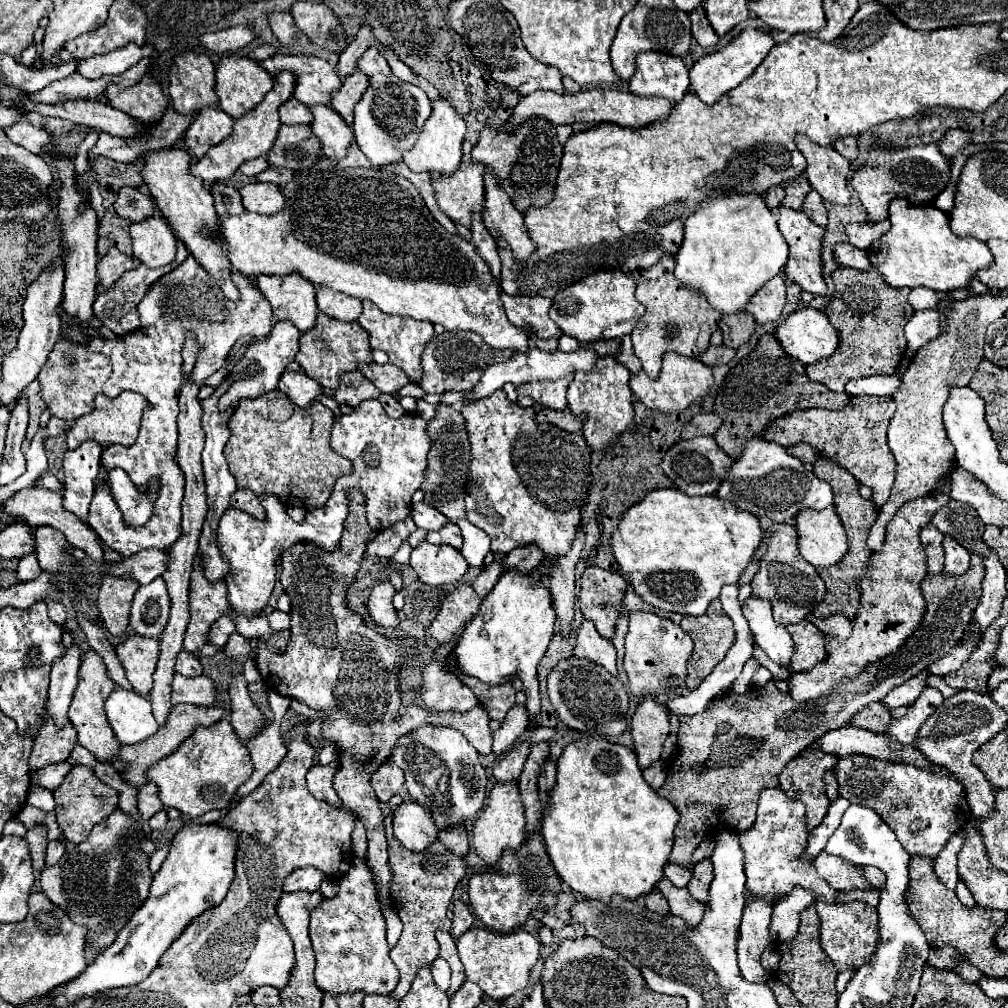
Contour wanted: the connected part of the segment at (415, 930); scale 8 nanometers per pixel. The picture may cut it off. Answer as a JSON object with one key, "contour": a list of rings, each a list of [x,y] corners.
{"contour":[[[392,812],[386,814],[384,828],[386,828],[386,838],[388,838],[390,866],[394,870],[392,902],[394,902],[394,908],[404,924],[404,932],[400,936],[400,942],[390,952],[392,962],[400,970],[400,982],[394,988],[394,992],[388,996],[394,996],[394,1000],[400,1000],[406,996],[408,988],[412,986],[416,970],[420,966],[432,964],[438,958],[438,944],[436,944],[434,932],[436,930],[450,930],[450,920],[446,918],[446,912],[452,902],[456,886],[460,884],[460,880],[466,874],[466,860],[452,856],[452,852],[448,852],[448,848],[444,848],[444,844],[440,840],[436,840],[424,852],[406,850],[392,834]]]}

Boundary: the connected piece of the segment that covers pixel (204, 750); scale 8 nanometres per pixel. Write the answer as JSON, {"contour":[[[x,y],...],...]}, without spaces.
{"contour":[[[222,718],[212,726],[196,726],[190,740],[184,740],[176,752],[172,752],[164,760],[158,760],[152,768],[148,768],[146,778],[158,786],[158,798],[162,800],[164,806],[176,808],[182,814],[186,814],[188,818],[196,818],[196,816],[206,814],[208,810],[226,808],[230,798],[236,794],[236,788],[242,782],[246,782],[252,776],[252,772],[254,772],[254,766],[250,760],[250,752],[240,742],[240,738],[232,730],[230,722],[226,718]]]}

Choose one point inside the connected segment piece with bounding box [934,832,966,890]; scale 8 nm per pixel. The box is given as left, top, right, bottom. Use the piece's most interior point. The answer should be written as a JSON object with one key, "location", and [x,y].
{"location":[945,863]}

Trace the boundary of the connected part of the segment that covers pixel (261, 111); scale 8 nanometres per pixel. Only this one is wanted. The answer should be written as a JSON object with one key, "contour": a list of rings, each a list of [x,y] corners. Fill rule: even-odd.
{"contour":[[[284,70],[284,72],[278,72],[276,78],[274,78],[274,88],[266,94],[266,98],[252,110],[252,112],[246,112],[242,118],[234,120],[234,126],[232,126],[232,136],[228,136],[228,140],[222,140],[220,144],[212,146],[206,156],[202,156],[194,166],[192,166],[192,174],[194,176],[200,176],[206,184],[206,188],[210,188],[214,182],[218,180],[224,180],[224,178],[230,178],[238,166],[246,160],[252,160],[252,158],[264,158],[264,154],[272,148],[274,140],[276,140],[276,134],[278,134],[278,128],[280,128],[280,120],[278,120],[278,108],[292,96],[294,92],[294,86],[296,86],[296,76],[292,76],[292,72]]]}

